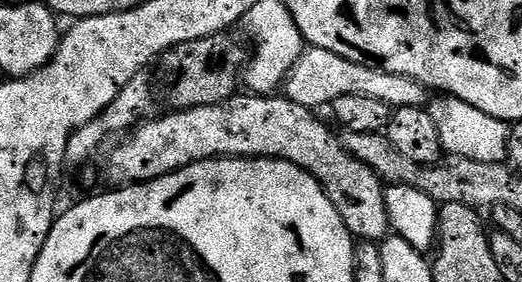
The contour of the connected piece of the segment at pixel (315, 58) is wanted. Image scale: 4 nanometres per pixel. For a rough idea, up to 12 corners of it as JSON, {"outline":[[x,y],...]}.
{"outline":[[311,47],[285,80],[312,109],[337,97],[421,107],[428,88],[404,75]]}

